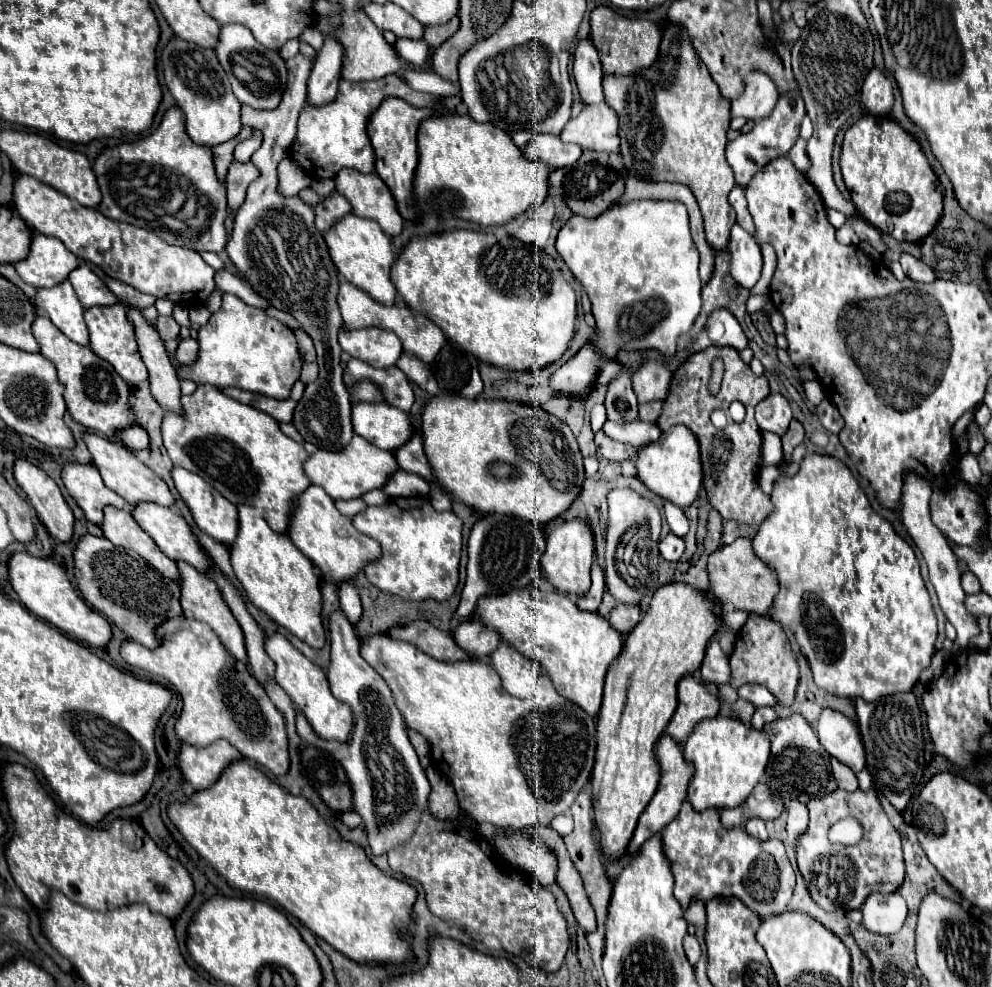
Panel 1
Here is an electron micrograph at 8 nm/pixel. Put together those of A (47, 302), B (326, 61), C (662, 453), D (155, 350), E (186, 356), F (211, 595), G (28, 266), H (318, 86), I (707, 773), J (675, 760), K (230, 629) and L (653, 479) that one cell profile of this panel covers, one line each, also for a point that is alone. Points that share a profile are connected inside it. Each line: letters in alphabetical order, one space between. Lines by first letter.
A
B H
C L
D
E
F K
G
I
J

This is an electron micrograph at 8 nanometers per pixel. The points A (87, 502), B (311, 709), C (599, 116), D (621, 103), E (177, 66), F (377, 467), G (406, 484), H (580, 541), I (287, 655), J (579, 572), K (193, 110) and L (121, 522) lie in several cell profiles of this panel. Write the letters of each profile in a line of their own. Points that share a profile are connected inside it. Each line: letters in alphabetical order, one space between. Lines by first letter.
A
B I
C
D
E K
F
G
H J
L

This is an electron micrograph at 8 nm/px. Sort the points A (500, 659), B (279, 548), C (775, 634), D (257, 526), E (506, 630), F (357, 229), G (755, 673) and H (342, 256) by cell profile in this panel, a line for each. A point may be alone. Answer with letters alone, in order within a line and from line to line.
A
B D
C G
E
F H

